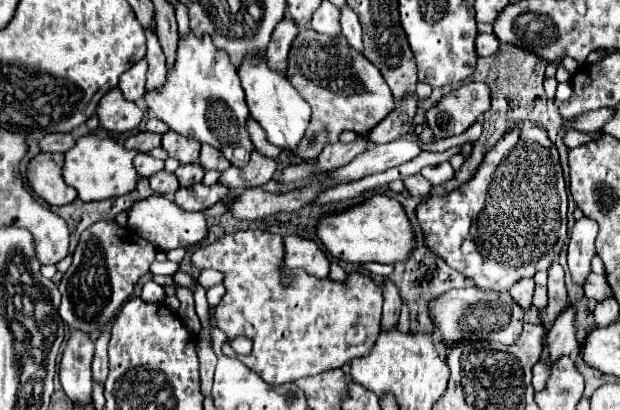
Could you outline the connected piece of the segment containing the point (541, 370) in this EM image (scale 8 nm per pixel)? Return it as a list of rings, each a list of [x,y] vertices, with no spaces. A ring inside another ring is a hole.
[[[535,363],[533,365],[533,387],[535,391],[541,391],[549,377],[549,363]]]

